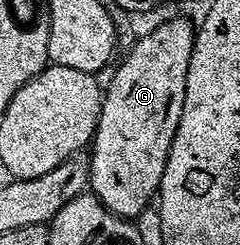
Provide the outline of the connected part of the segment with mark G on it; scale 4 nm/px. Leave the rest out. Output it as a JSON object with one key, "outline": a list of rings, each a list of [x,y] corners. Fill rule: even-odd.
{"outline":[[[175,16],[172,20],[157,25],[152,32],[145,33],[132,46],[131,53],[120,62],[119,69],[111,76],[111,81],[105,84],[100,118],[96,124],[94,139],[89,145],[89,188],[113,214],[124,218],[140,216],[156,199],[159,183],[165,174],[165,162],[169,158],[173,134],[177,130],[177,122],[181,118],[185,102],[185,82],[196,31],[196,25],[190,24],[183,16]]]}

